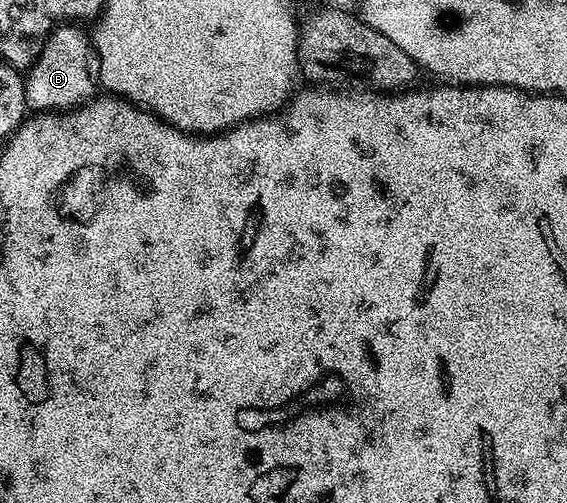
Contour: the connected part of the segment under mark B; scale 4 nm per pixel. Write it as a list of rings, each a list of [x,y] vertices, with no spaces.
[[[60,24],[45,40],[37,60],[26,71],[23,87],[27,97],[27,109],[31,112],[47,112],[52,108],[71,108],[96,97],[99,85],[99,57],[94,41],[82,25]]]

